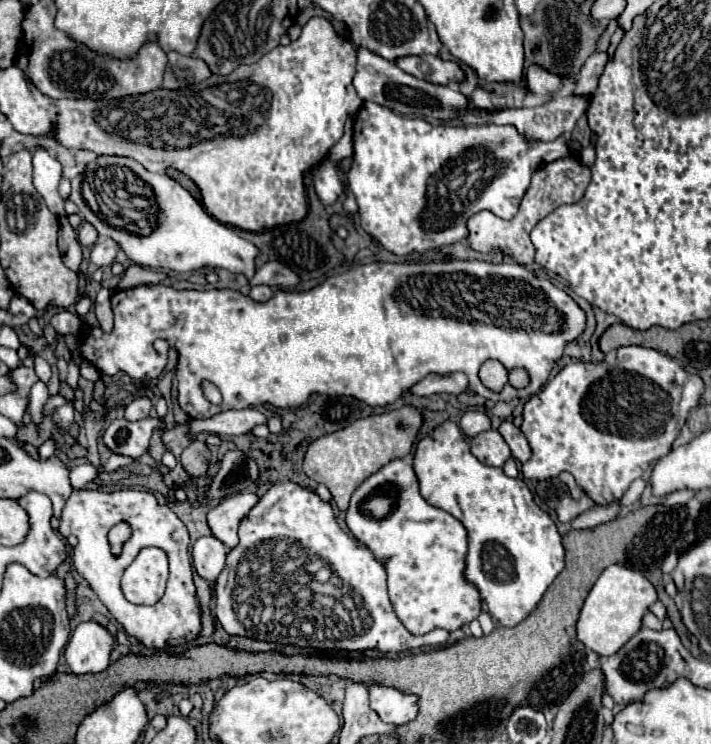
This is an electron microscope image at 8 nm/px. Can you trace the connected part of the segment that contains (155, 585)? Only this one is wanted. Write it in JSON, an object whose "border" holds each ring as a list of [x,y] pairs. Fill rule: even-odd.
{"border":[[[144,548],[124,570],[122,592],[134,604],[156,604],[168,580],[168,560],[162,548]]]}

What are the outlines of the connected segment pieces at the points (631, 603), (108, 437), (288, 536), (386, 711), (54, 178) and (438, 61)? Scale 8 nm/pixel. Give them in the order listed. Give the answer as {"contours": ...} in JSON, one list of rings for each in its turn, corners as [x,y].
{"contours":[[[[619,564],[608,566],[584,600],[576,624],[576,638],[598,656],[612,656],[640,630],[642,616],[656,600],[658,596],[654,586],[638,570],[630,570]]],[[[116,418],[104,430],[102,442],[112,452],[126,454],[126,456],[138,460],[142,454],[146,454],[152,432],[160,426],[162,426],[160,418],[144,418],[138,422],[128,422],[124,418]]],[[[280,482],[274,484],[264,496],[260,496],[258,504],[246,514],[242,520],[242,546],[236,546],[232,554],[226,558],[226,568],[224,572],[216,578],[214,582],[216,588],[216,620],[224,628],[228,636],[246,636],[262,642],[276,642],[276,644],[290,644],[296,648],[314,648],[314,650],[348,650],[348,652],[364,652],[364,650],[378,650],[378,652],[404,652],[412,648],[422,648],[426,644],[444,644],[448,640],[448,632],[442,628],[436,628],[424,636],[414,636],[412,632],[406,630],[406,626],[398,620],[396,612],[392,610],[392,604],[388,600],[388,590],[386,590],[386,572],[382,564],[372,556],[372,552],[366,546],[358,546],[336,522],[334,510],[330,504],[322,502],[312,490],[296,484],[296,482]]],[[[370,686],[370,706],[378,712],[378,716],[388,724],[406,724],[416,718],[418,706],[416,696],[402,694],[394,688]]],[[[38,148],[32,154],[32,164],[34,164],[34,186],[36,190],[42,194],[42,198],[46,200],[50,212],[54,212],[56,216],[64,216],[64,202],[60,198],[58,192],[58,182],[62,178],[62,166],[56,158],[52,158],[46,150]]],[[[402,56],[396,66],[432,84],[460,84],[466,80],[464,70],[454,60],[442,60],[440,56]]]]}

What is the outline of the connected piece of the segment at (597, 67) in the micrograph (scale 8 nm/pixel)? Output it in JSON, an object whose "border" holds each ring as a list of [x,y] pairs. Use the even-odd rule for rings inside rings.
{"border":[[[606,52],[592,54],[592,56],[586,60],[586,64],[584,64],[582,70],[580,70],[576,88],[574,88],[574,94],[576,94],[576,96],[586,96],[588,100],[594,96],[594,88],[598,88],[598,78],[600,78],[606,62],[608,62]]]}

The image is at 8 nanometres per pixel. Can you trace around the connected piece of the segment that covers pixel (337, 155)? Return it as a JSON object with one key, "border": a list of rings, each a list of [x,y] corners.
{"border":[[[349,116],[344,125],[344,136],[340,138],[338,144],[334,144],[334,148],[330,148],[330,152],[328,152],[328,160],[332,160],[332,162],[340,162],[340,160],[352,156],[352,152],[354,152],[354,148],[352,148],[352,130],[353,119]]]}

